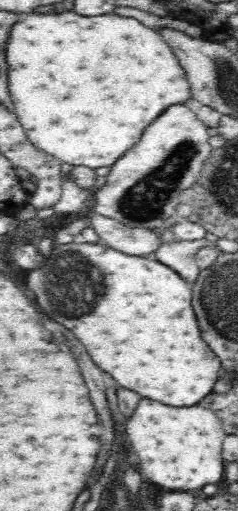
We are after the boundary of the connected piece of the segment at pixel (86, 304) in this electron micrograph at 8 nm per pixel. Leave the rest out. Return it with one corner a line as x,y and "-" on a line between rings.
78,239
68,245
54,245
52,253
30,271
28,287
36,293
38,303
54,321
72,325
72,321
78,319
76,327
72,329
74,335
86,347
92,361
104,371
108,371
122,387
132,389
142,397
174,407
196,405
204,395
212,391
212,385
218,377
220,361
216,361
216,355
200,339
200,329
190,307
192,285
186,283
176,271
154,260
153,257
130,255
103,244
87,243

